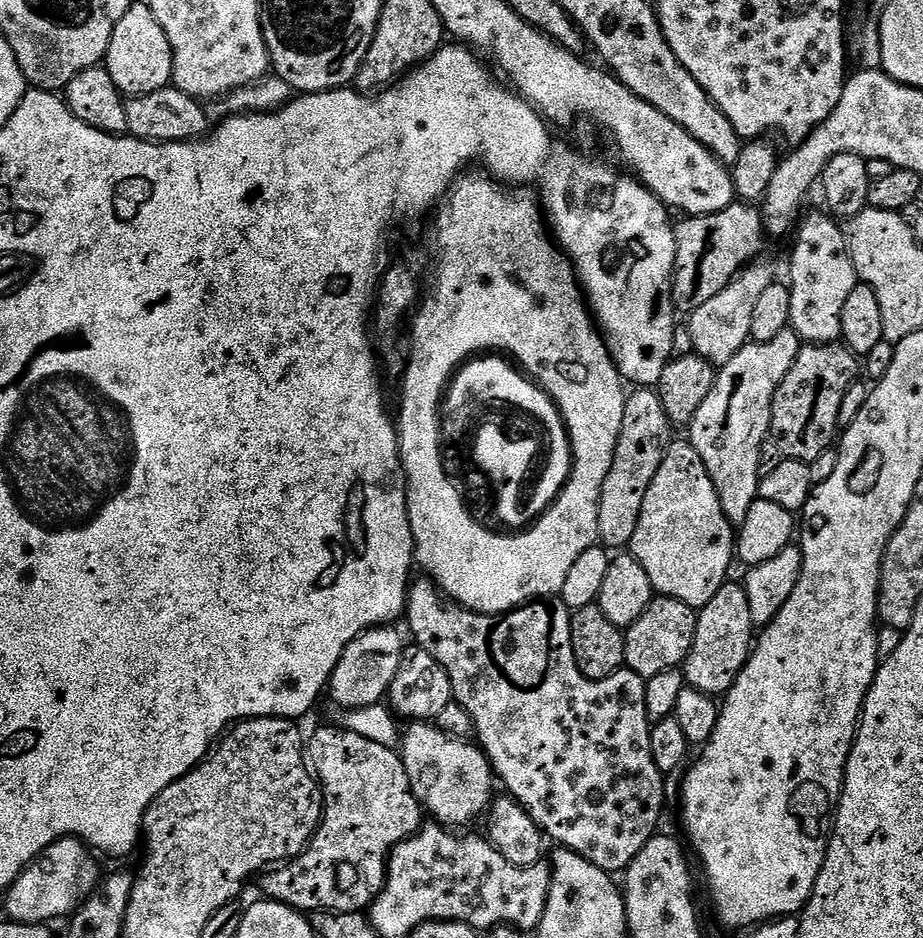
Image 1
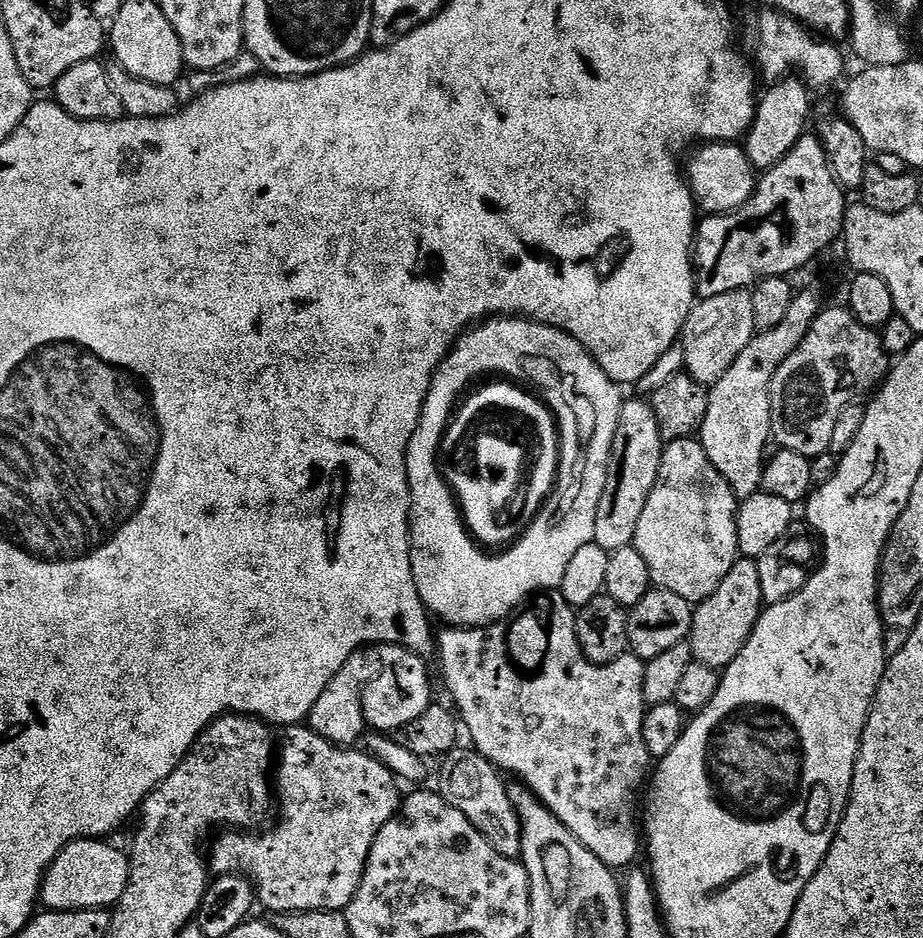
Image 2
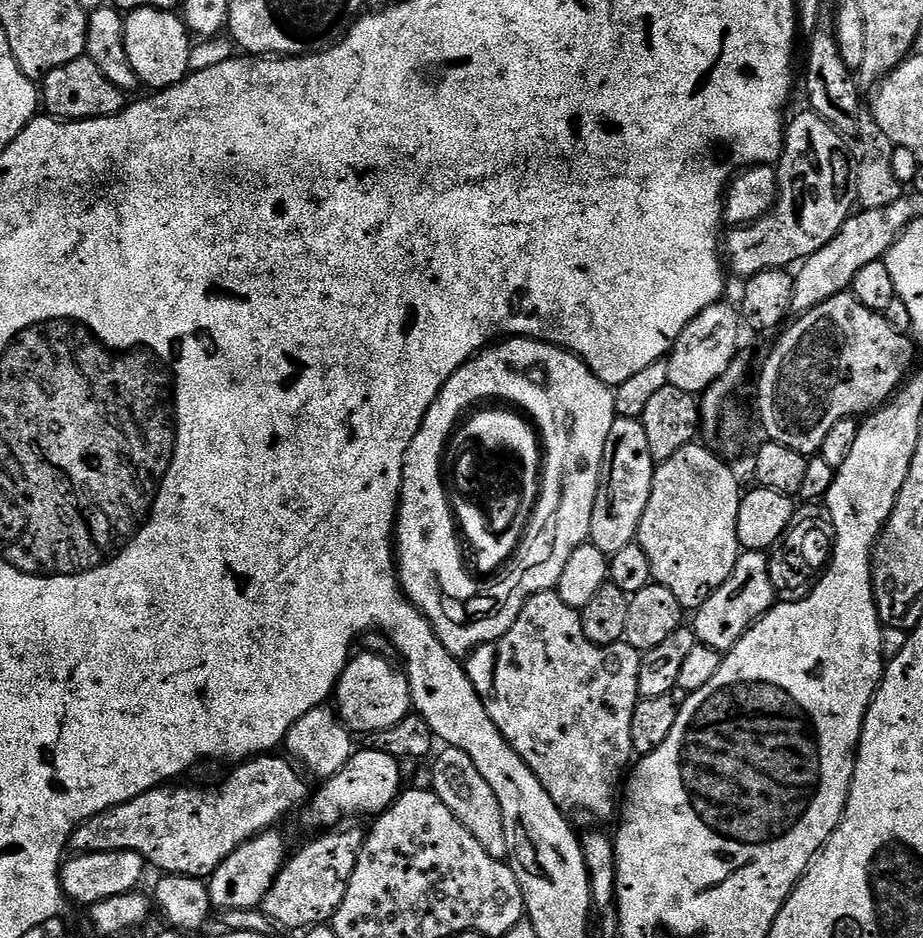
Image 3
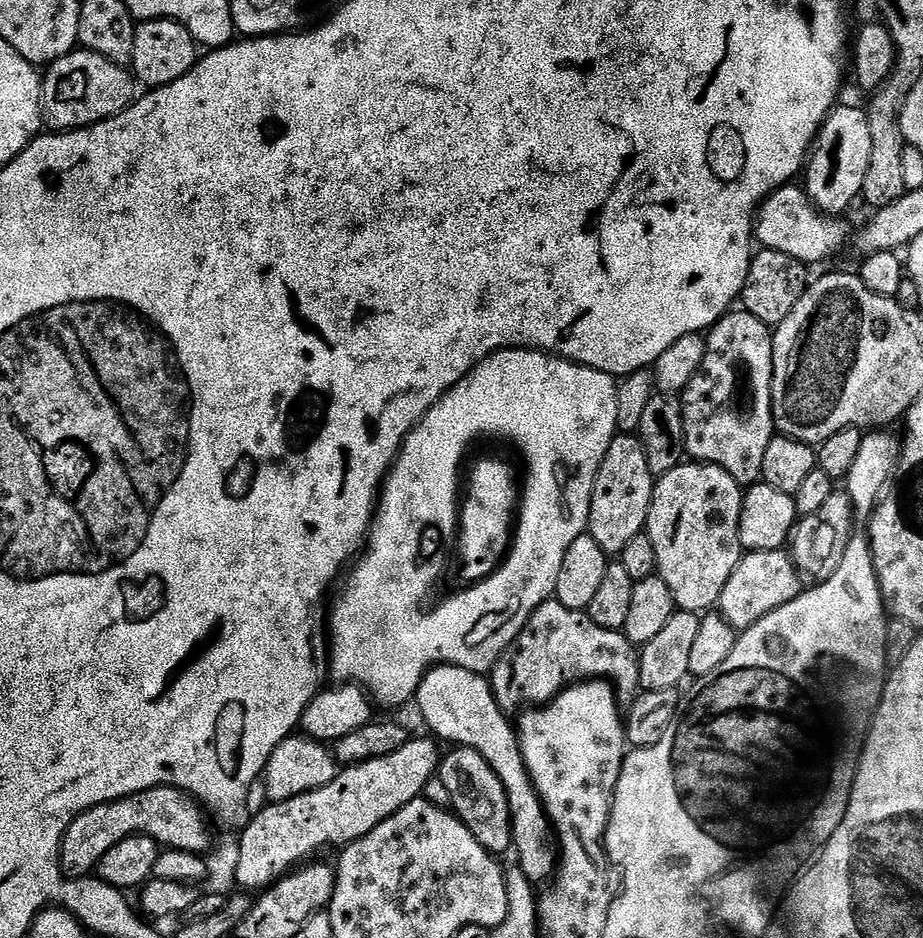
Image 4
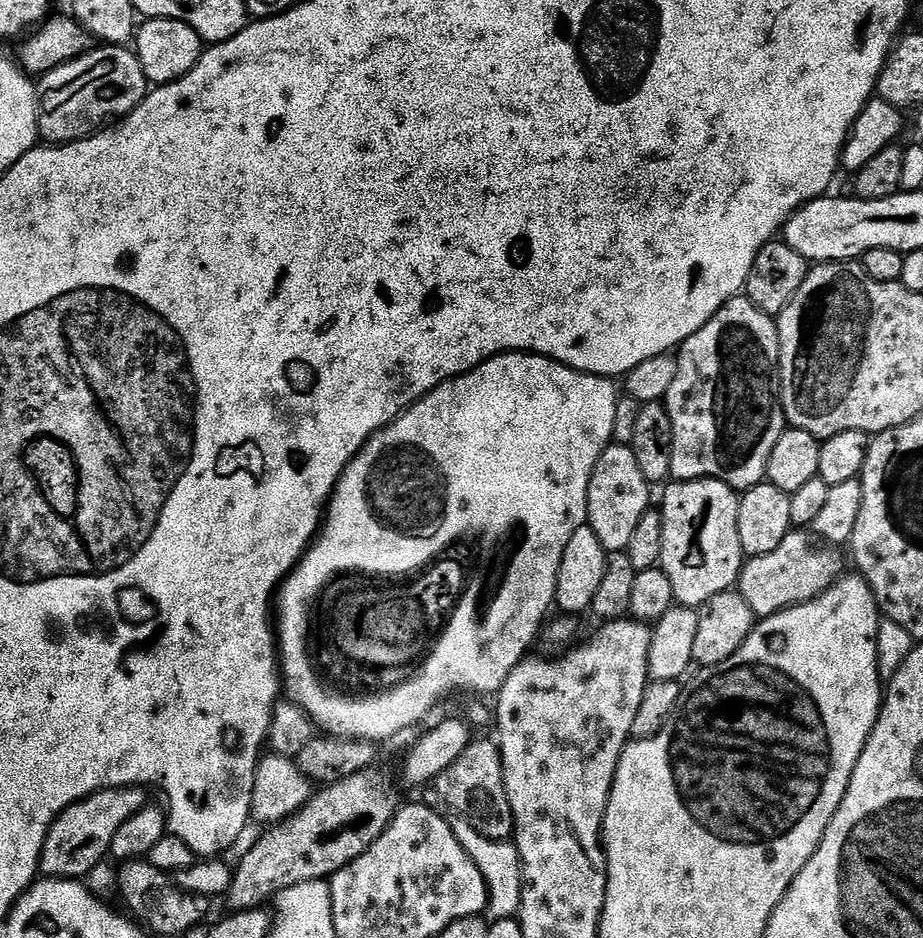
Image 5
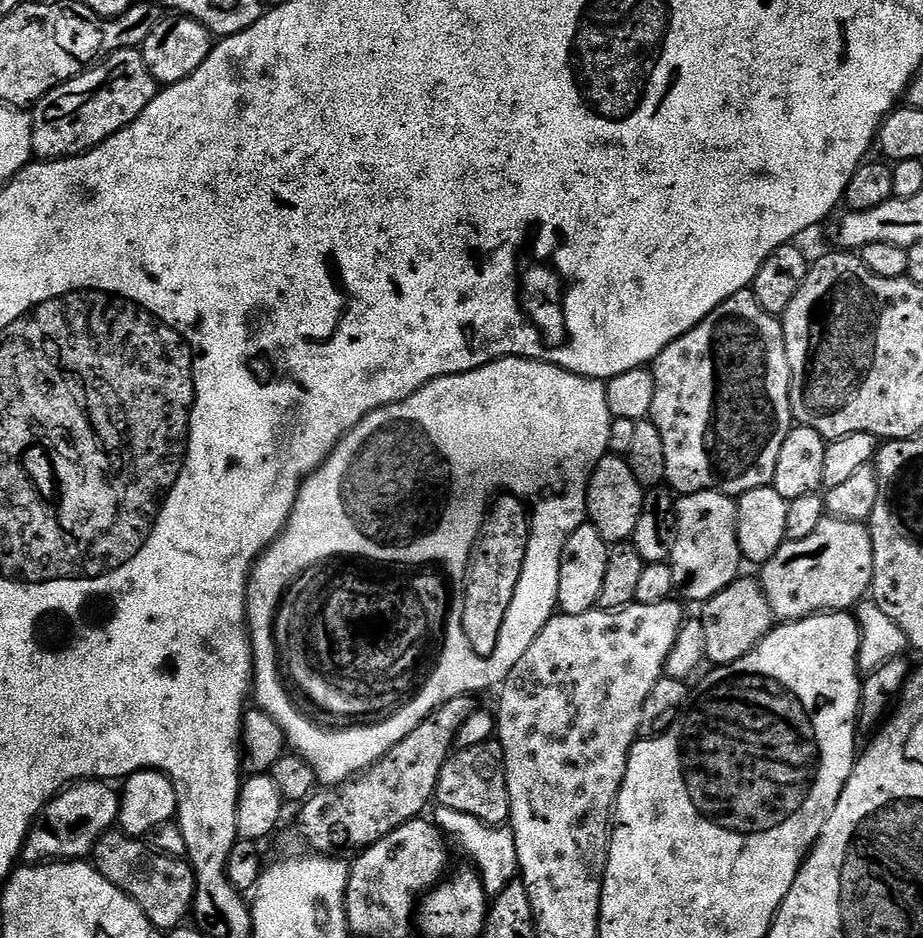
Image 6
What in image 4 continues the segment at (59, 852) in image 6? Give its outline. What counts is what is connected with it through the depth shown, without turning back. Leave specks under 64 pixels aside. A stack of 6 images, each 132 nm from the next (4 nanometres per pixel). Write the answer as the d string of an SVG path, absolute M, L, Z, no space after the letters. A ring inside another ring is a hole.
M148 788L133 796L109 800L107 804L86 810L68 827L60 843L60 872L69 880L85 879L105 854L114 850L118 842L131 836L148 836L171 851L204 854L212 844L212 832L208 824L210 820L205 809L178 788Z

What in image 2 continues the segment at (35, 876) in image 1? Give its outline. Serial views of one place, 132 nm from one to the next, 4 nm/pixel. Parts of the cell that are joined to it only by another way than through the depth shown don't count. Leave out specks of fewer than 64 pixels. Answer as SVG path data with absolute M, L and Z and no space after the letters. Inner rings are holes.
M103 839L75 840L66 845L48 867L40 890L45 909L53 912L81 912L91 908L107 908L119 904L130 878L130 856L119 852Z

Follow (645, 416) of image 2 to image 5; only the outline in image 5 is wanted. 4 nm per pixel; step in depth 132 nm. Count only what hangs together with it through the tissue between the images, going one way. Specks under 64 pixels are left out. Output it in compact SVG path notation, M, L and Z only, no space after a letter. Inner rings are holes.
M609 444L592 471L586 521L587 527L598 534L598 542L602 542L605 552L622 552L630 546L630 538L638 527L638 522L642 522L642 518L650 510L648 491L649 482L642 478L642 470L638 467L638 458L634 458L634 450L627 444Z

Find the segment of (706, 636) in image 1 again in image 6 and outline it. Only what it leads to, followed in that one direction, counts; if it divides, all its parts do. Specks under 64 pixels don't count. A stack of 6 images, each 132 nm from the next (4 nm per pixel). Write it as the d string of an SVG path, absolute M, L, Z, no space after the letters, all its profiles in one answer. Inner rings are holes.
M826 518L818 522L814 534L801 540L788 540L759 569L760 589L770 602L773 617L780 622L805 620L822 612L846 612L855 609L861 600L869 595L874 578L874 546L872 533L867 523L859 524L849 520Z

